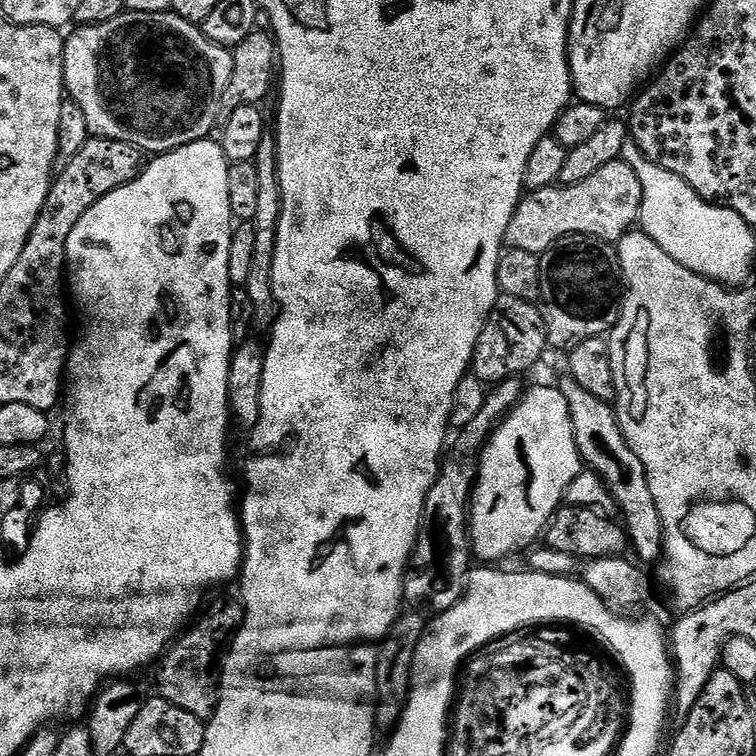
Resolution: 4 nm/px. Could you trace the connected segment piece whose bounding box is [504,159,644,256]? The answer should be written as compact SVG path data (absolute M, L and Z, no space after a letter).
M624 160L609 162L607 166L602 166L602 170L598 170L590 178L585 178L583 182L529 191L514 210L514 218L510 218L510 226L504 235L505 245L509 249L526 250L540 256L567 236L593 236L599 240L618 242L637 227L643 197L644 187L636 171Z

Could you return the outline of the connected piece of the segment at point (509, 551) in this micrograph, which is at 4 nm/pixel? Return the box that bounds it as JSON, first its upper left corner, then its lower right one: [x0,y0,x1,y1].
[470,386,582,562]

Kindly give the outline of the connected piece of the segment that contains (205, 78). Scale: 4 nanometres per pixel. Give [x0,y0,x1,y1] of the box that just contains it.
[64,10,232,154]

